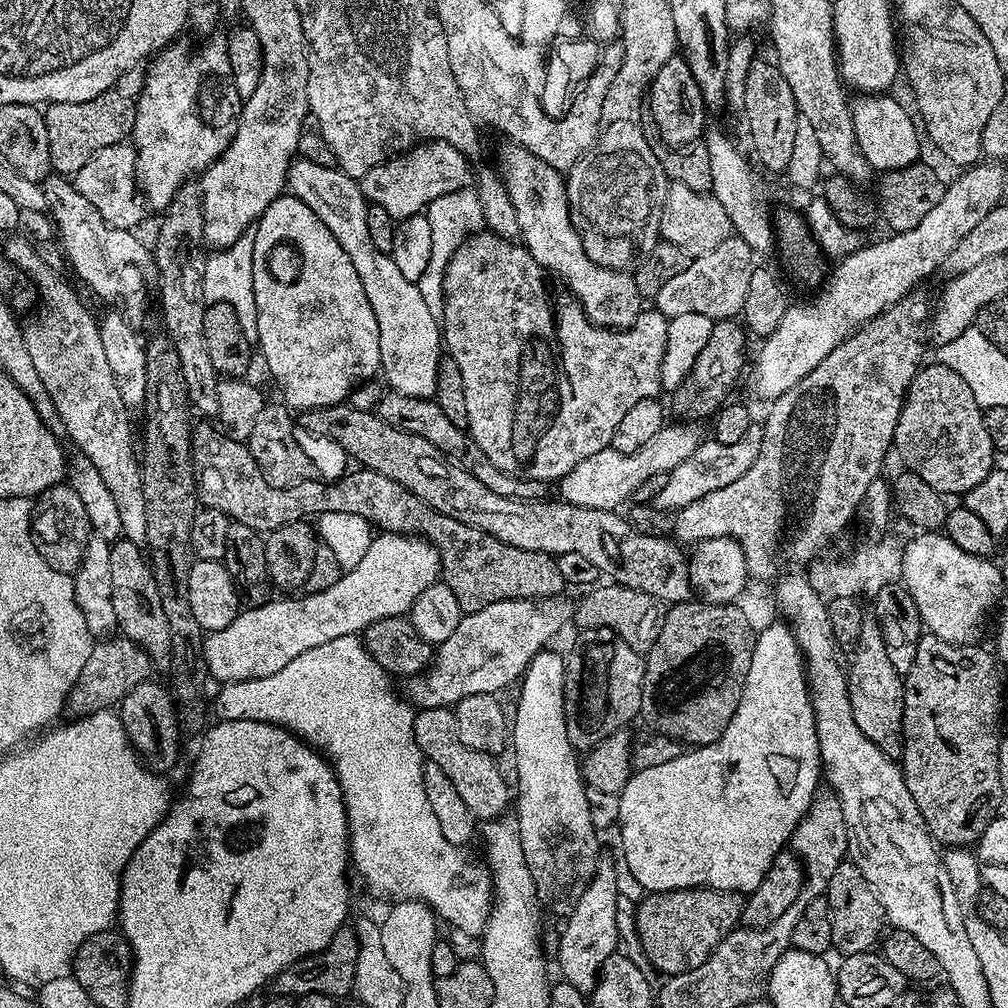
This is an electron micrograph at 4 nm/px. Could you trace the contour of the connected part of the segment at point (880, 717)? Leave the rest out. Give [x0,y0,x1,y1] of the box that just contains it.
[846,615,904,757]

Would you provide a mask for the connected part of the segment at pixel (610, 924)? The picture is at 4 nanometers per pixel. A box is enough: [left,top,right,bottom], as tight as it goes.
[554,863,620,994]

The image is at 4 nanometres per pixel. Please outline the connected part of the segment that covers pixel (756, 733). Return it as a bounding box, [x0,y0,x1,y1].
[618,623,822,894]

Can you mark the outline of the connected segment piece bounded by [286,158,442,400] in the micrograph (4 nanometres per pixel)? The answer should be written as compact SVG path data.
M293 159L288 167L287 191L297 196L318 218L322 218L323 224L329 228L330 234L338 241L338 246L346 250L354 271L358 273L358 279L362 281L362 290L366 290L366 299L370 302L370 310L374 310L374 318L378 322L378 350L380 351L380 372L388 379L387 387L393 392L403 396L413 396L419 400L427 400L436 395L436 379L438 378L438 366L442 359L442 324L434 315L430 314L430 306L422 299L422 290L417 281L405 278L394 266L389 253L378 250L374 241L370 239L368 224L366 223L366 210L369 202L364 197L364 191L360 188L359 180L353 176L347 176L340 168L330 166L318 166L318 162Z

